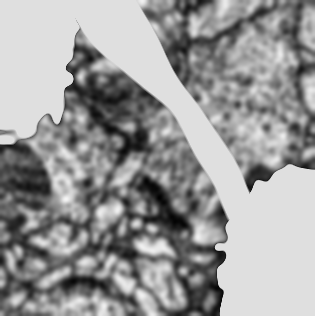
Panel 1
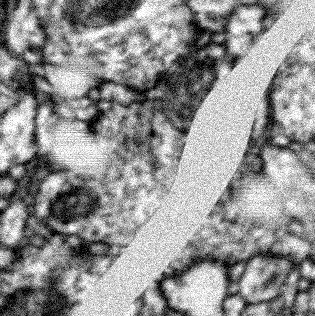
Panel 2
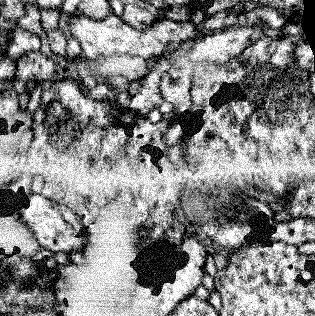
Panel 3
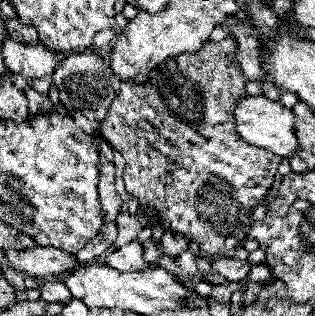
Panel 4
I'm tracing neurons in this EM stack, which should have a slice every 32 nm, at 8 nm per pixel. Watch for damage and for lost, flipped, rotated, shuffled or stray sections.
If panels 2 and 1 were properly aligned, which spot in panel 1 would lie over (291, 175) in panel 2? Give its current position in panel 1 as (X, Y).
(209, 16)

